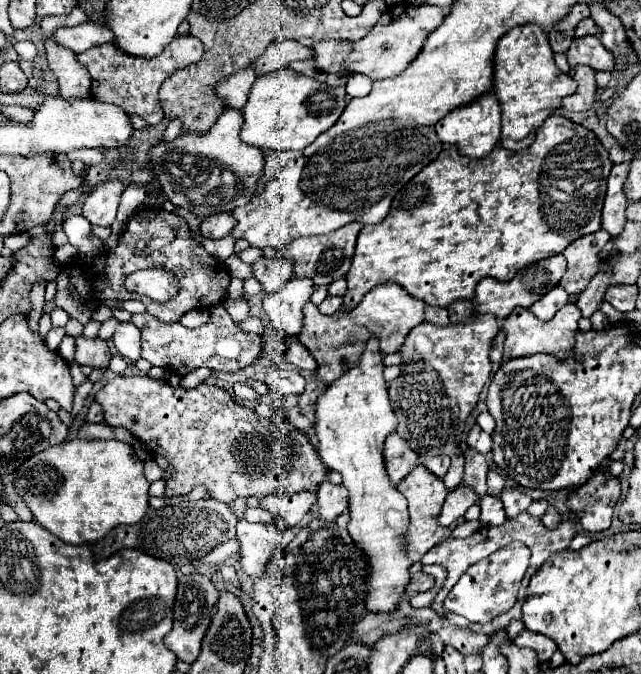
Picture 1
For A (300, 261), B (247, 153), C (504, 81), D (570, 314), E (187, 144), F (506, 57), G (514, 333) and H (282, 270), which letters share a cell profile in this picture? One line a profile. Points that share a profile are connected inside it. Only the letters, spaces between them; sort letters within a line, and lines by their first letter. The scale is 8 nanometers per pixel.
A
B E
C F
D G
H

